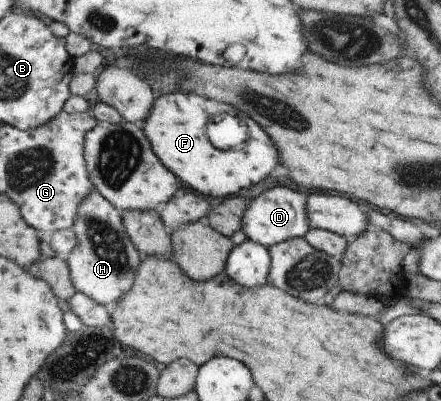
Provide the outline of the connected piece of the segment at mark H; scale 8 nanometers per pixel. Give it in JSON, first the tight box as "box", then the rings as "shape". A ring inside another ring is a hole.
{"box":[66,190,142,313],"shape":[[[93,190],[85,198],[83,205],[88,207],[82,211],[79,218],[75,218],[75,224],[72,226],[79,238],[79,244],[66,258],[71,269],[71,278],[79,292],[93,298],[113,313],[115,306],[133,288],[142,254],[125,230],[123,212],[117,206],[113,206],[113,202],[109,202],[99,190]]]}

